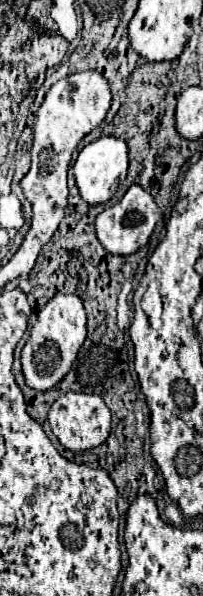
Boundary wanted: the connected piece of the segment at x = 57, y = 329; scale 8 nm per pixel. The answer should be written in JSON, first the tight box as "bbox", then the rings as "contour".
{"bbox":[21,294,87,392],"contour":[[[55,294],[39,312],[35,326],[31,328],[31,336],[21,350],[21,366],[23,376],[29,388],[45,392],[57,386],[63,376],[69,372],[71,364],[77,358],[77,352],[87,336],[85,328],[85,308],[77,294]]]}

